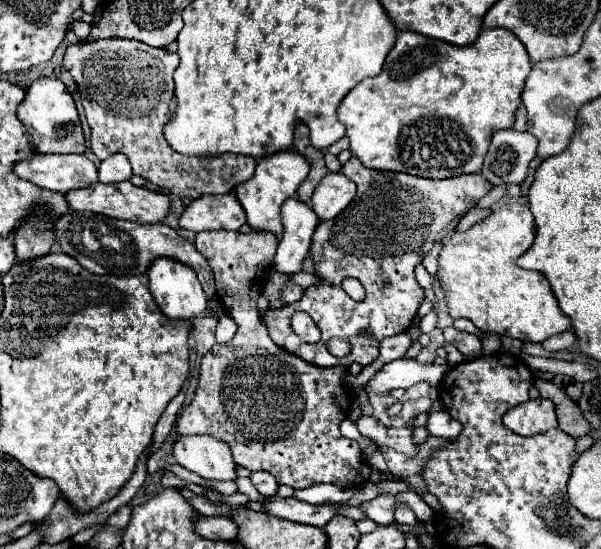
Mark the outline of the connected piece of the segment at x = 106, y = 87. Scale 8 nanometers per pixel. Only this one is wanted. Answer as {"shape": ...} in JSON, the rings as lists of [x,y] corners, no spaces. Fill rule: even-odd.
{"shape":[[[94,40],[80,42],[66,50],[64,68],[72,74],[82,94],[82,106],[86,120],[92,128],[90,148],[98,156],[98,160],[106,160],[108,156],[122,152],[128,156],[134,174],[146,178],[148,182],[176,194],[198,198],[202,194],[226,194],[234,190],[238,184],[248,180],[254,174],[256,160],[244,154],[216,154],[216,156],[182,156],[164,138],[164,126],[170,122],[170,104],[174,98],[174,80],[172,74],[178,68],[178,54],[166,48],[152,48],[138,40]]]}

